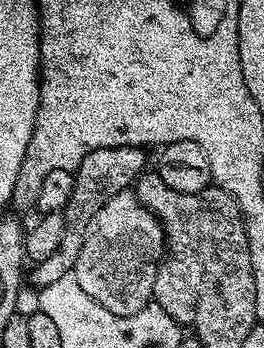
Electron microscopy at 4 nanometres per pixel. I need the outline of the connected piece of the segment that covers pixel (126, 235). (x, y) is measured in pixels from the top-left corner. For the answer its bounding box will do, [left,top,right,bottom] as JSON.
[72,190,166,314]

